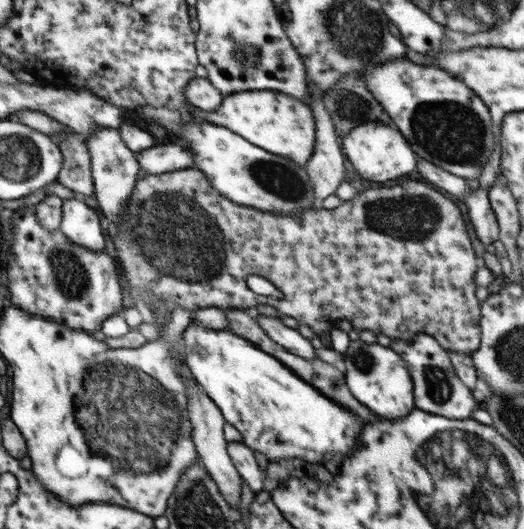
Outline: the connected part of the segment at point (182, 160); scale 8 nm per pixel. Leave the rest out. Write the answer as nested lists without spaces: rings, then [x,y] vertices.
[[[178,143],[159,144],[136,153],[137,162],[147,174],[161,174],[193,168],[193,152],[186,145]]]

